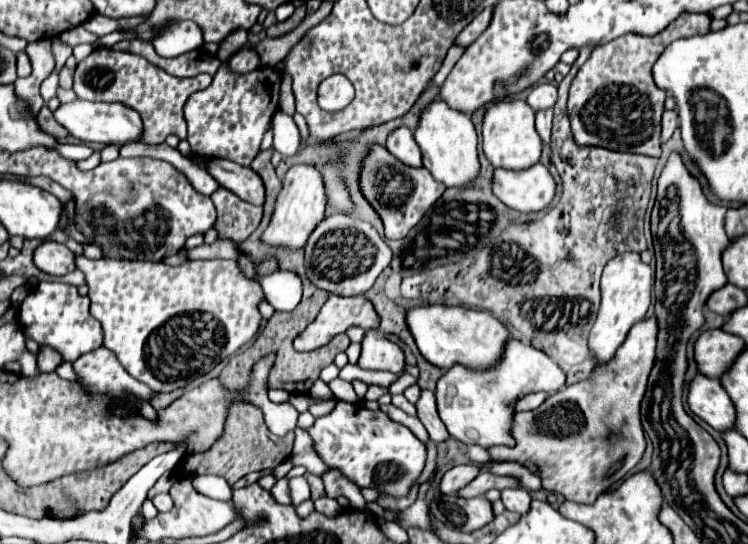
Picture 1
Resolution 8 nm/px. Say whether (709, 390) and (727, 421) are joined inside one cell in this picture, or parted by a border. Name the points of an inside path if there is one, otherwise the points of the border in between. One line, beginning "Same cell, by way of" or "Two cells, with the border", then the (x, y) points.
Same cell, by way of (719, 405)

